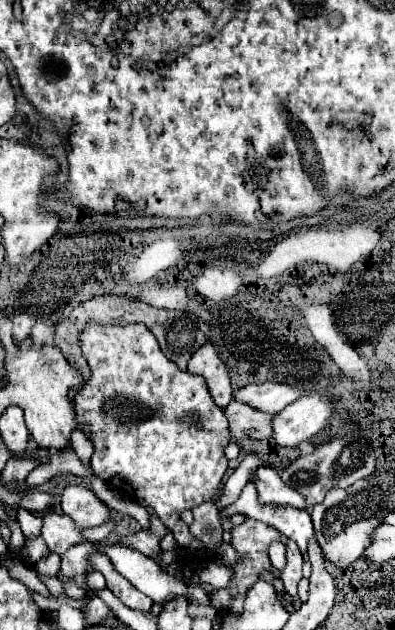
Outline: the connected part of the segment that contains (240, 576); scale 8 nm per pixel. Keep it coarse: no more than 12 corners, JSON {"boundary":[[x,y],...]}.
{"boundary":[[246,519],[232,531],[242,561],[232,565],[230,613],[242,611],[242,595],[268,569],[268,539],[276,531]]}

